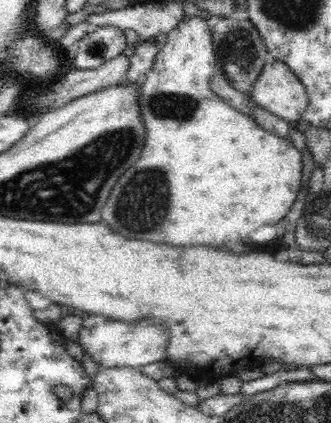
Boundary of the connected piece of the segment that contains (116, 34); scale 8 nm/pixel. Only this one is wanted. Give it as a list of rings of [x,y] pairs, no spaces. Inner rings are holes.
[[[114,25],[95,27],[77,43],[72,55],[75,69],[97,69],[103,63],[117,57],[125,47],[125,29]]]

